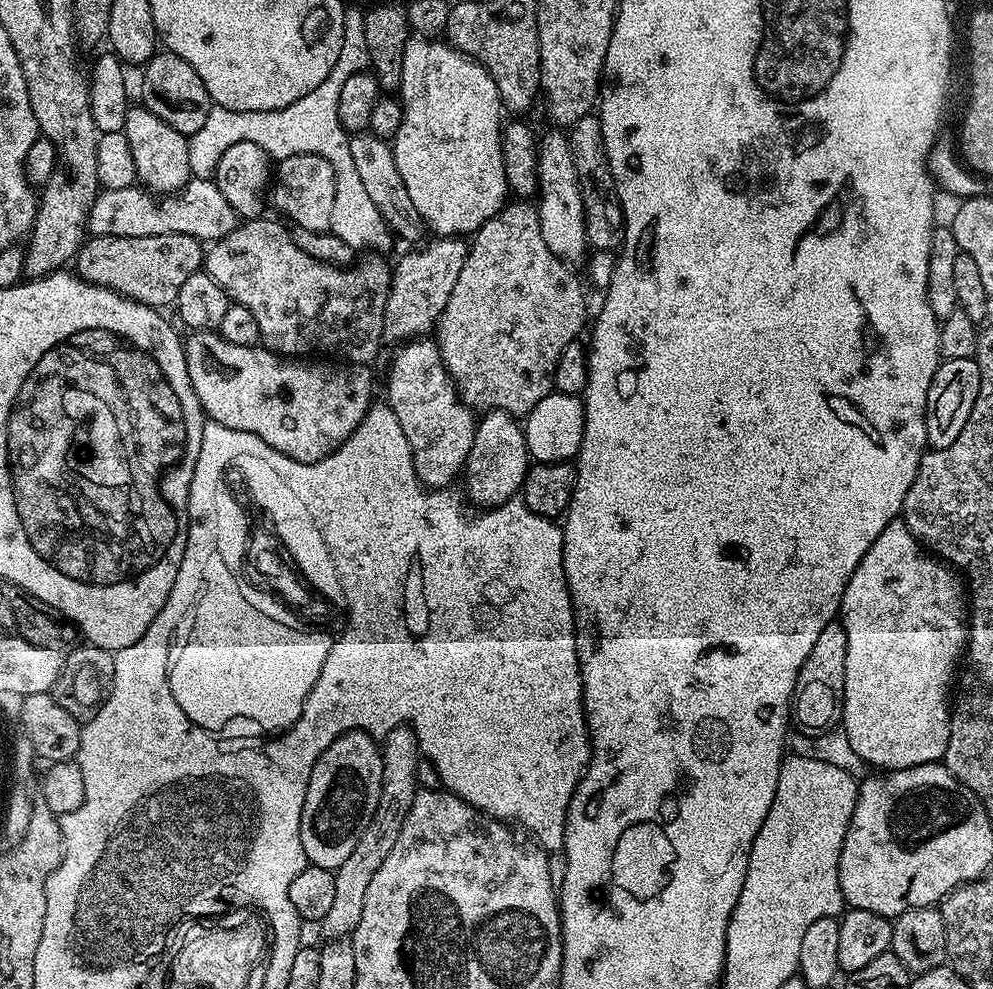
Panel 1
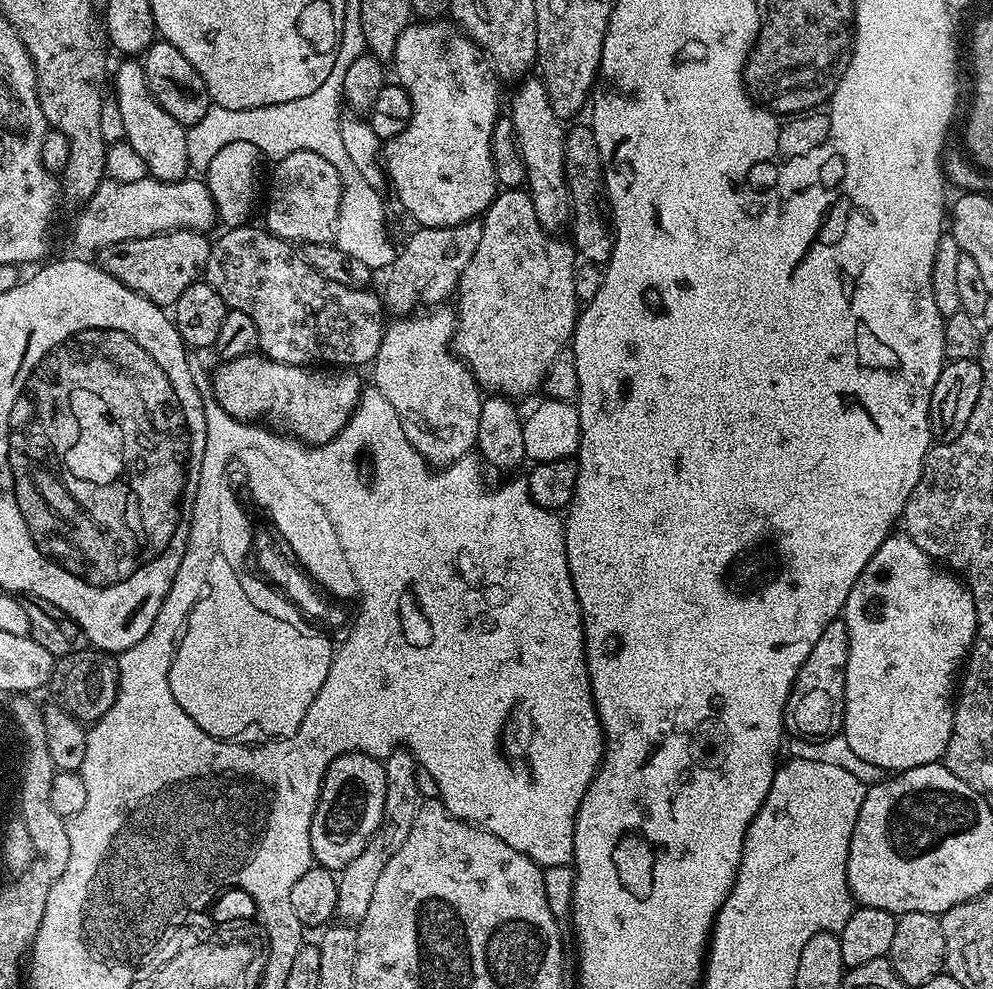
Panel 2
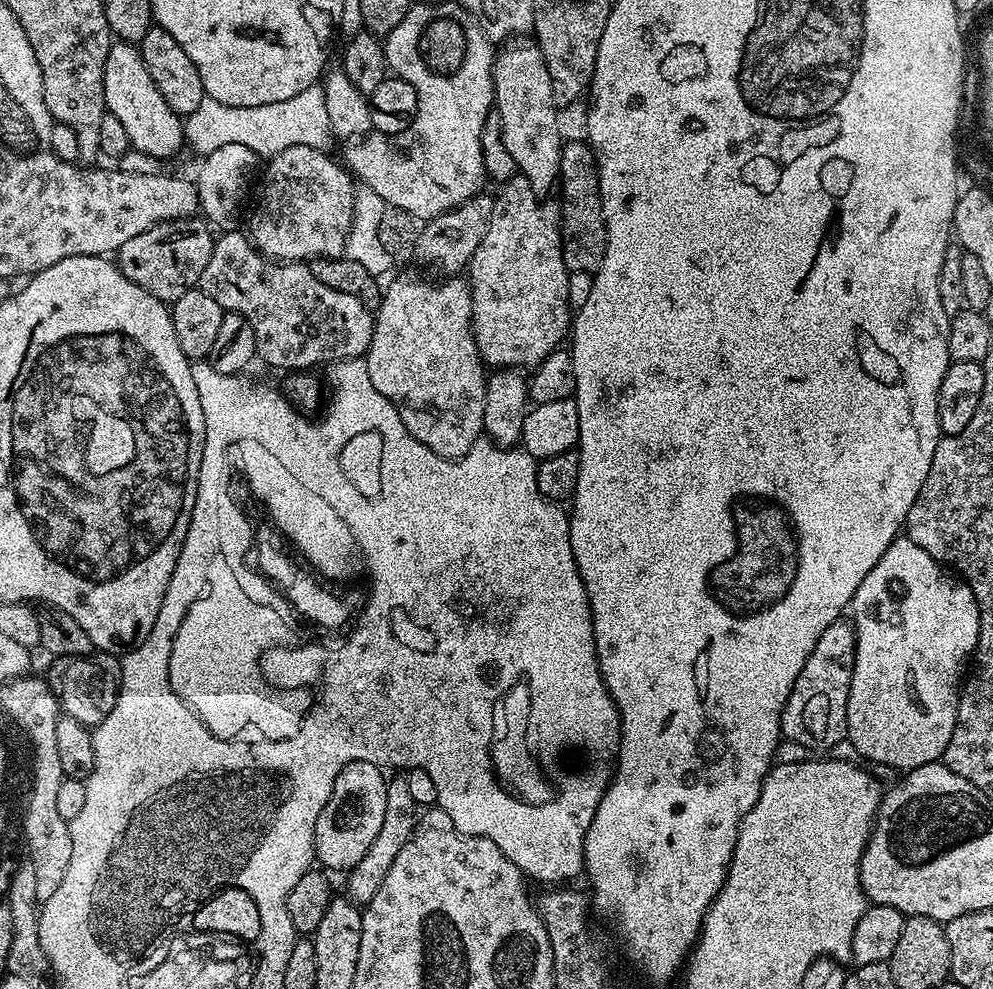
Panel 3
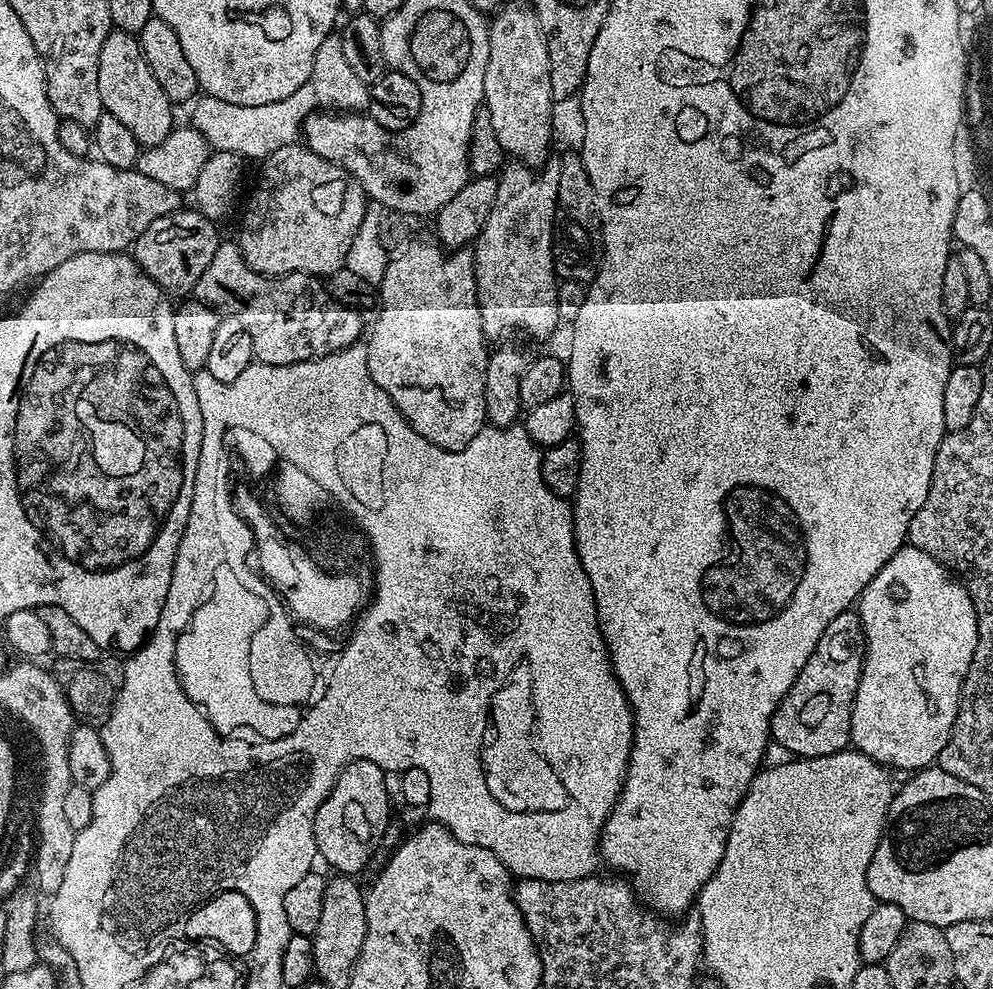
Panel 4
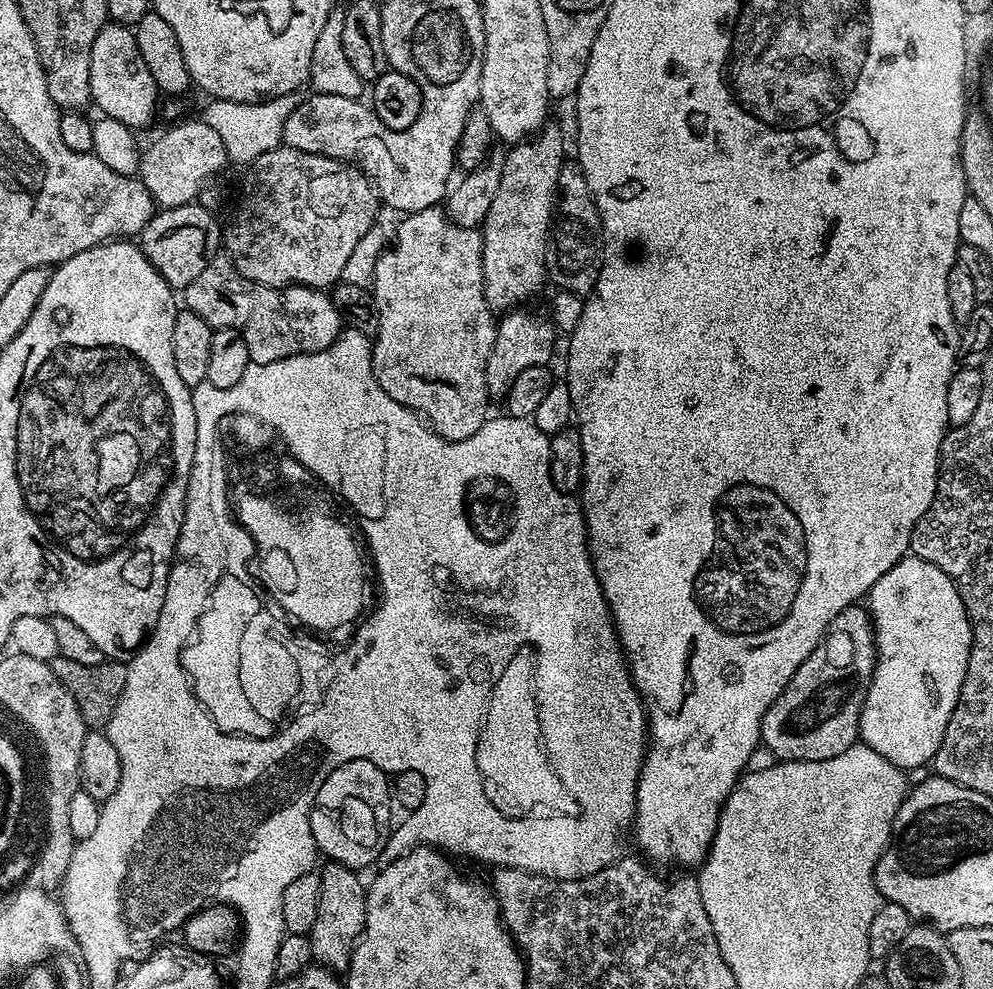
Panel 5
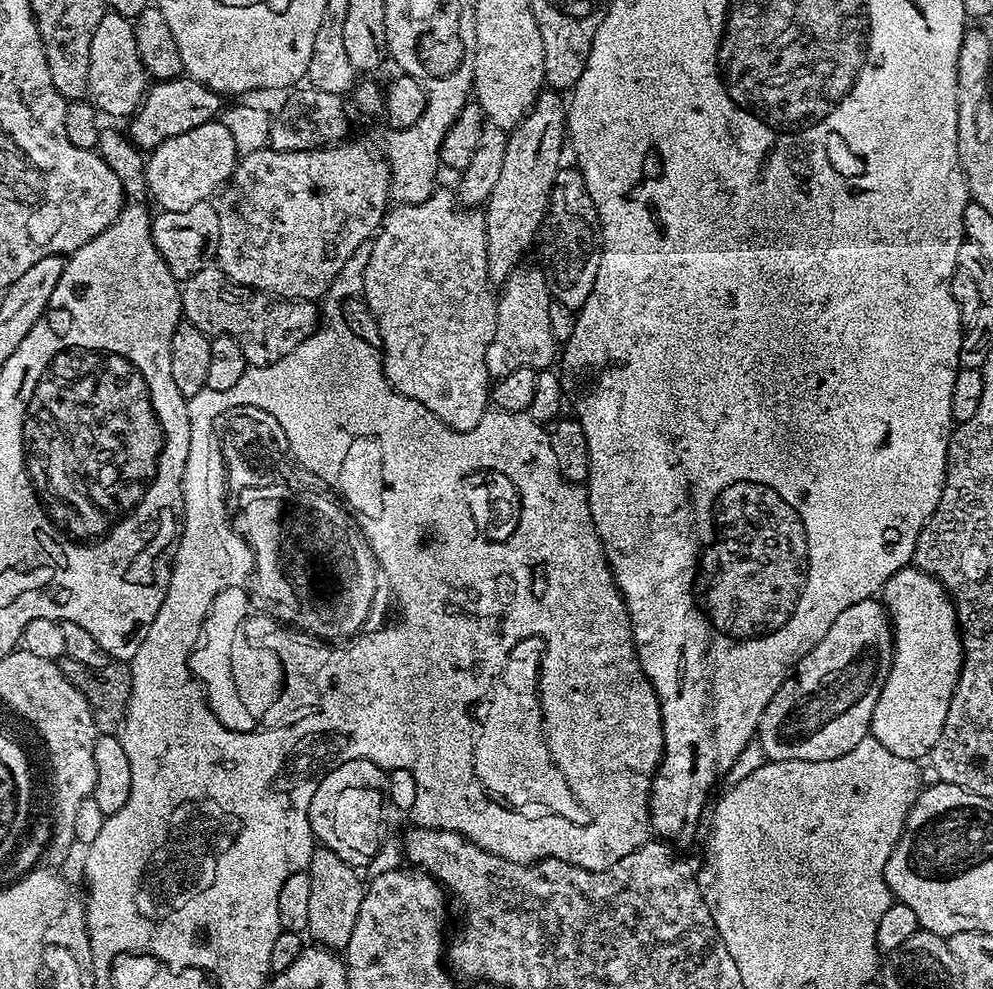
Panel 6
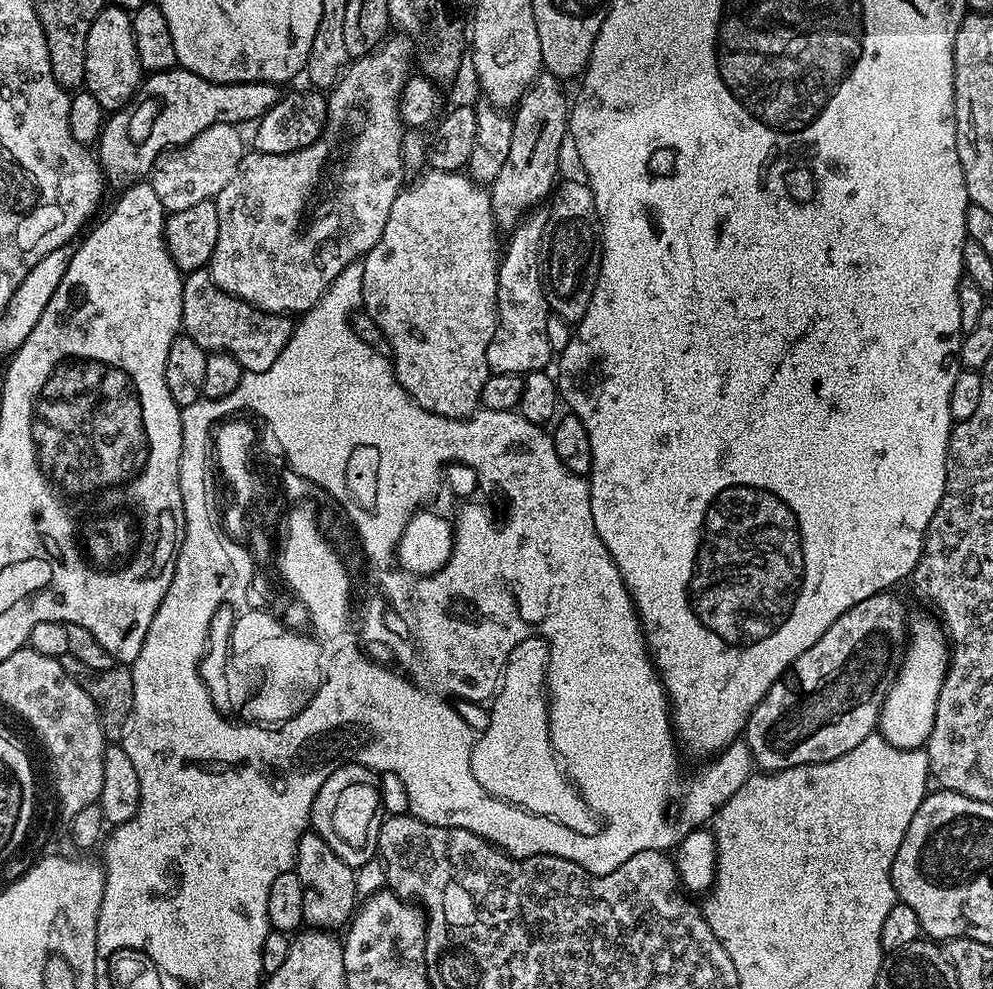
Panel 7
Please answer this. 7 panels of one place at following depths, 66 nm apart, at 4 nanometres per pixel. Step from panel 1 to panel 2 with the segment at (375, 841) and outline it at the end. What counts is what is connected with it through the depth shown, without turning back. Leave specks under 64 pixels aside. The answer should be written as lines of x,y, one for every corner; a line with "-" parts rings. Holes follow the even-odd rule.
408,751
392,752
383,761
383,766
386,770
386,802
382,810
382,822
366,842
362,854
358,854
354,862
338,872
336,916
344,922
358,922
366,914
370,898
374,898
374,885
378,883
382,869
386,867
386,862
390,862
390,858
394,858
394,854
398,854
398,846
406,842
406,837
410,835
410,826
414,826
414,818
422,803
421,794
415,784
418,765

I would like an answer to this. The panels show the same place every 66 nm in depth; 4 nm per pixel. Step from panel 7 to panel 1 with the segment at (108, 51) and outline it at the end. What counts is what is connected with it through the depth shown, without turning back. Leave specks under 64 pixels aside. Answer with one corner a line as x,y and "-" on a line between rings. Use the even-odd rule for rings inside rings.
129,107
123,134
134,158
136,179
147,191
153,194
175,194
193,179
188,137
178,134
174,126
166,126
166,122
162,122
162,118
154,115
149,108

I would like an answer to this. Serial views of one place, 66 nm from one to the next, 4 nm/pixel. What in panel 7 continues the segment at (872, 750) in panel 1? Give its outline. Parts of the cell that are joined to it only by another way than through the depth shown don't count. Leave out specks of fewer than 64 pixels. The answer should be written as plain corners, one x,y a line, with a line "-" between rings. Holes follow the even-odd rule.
928,616
911,617
904,661
900,664
900,672
886,694
880,711
879,735
895,748
923,749
930,738
930,730
934,730
938,694
942,694
942,682
948,673
950,645
943,627
933,620

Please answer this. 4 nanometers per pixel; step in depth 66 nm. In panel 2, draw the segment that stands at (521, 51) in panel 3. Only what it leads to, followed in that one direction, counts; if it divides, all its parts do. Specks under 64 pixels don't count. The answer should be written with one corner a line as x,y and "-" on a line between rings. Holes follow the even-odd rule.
524,78
515,85
516,93
512,96
512,130
516,134
516,145
520,148
522,162
524,163
524,178
526,181
526,191
534,202
534,214
538,214
538,222
550,234
559,233
559,228
569,223
570,220
570,199
567,188
566,170
564,169
564,137
566,133
565,125
560,117
554,114
550,106
548,91
544,85
544,80
537,78

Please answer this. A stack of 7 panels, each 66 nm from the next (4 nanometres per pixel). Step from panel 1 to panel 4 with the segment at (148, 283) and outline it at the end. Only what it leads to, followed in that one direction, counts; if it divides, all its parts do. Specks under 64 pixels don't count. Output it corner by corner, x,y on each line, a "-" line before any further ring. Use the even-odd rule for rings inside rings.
177,210
150,222
150,226
146,230
142,230
142,234
132,243
130,249
132,259
136,261
141,270
159,288
164,289
165,293
171,294
173,297
180,296
176,298
187,297
195,289
198,278
202,278
206,266
210,266
210,258
214,258
214,250
218,250
218,246
222,242
222,236
216,233
217,225
213,221
207,220
200,211
184,211

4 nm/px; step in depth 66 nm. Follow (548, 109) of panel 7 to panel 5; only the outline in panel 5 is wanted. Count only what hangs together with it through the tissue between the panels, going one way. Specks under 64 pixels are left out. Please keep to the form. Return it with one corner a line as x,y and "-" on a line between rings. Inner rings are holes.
553,122
545,123
535,136
513,143
502,166
498,195
490,202
490,214
482,225
482,278
486,302
493,310
524,306
548,280
544,265
554,219
559,171
566,163
564,136

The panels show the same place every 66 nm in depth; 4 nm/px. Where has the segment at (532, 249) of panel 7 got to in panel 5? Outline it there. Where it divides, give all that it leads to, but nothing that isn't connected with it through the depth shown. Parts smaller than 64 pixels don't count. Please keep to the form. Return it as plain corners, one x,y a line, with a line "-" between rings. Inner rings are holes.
508,310
499,317
494,346
490,350
490,358
486,358
486,390
489,397
507,397
512,380
518,378
522,370
530,370
530,366
547,365
556,348
558,332
551,319
544,317
543,320
536,312
524,311
528,310

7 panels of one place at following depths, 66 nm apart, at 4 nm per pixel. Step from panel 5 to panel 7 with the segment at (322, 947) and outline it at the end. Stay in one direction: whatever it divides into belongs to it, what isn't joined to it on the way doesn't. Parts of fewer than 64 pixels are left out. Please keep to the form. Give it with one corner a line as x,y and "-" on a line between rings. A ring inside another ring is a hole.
307,831
298,842
296,851
295,872
302,882
302,910
304,924
312,930
340,930
351,921
357,907
356,876
357,873
330,846
326,844
317,832

